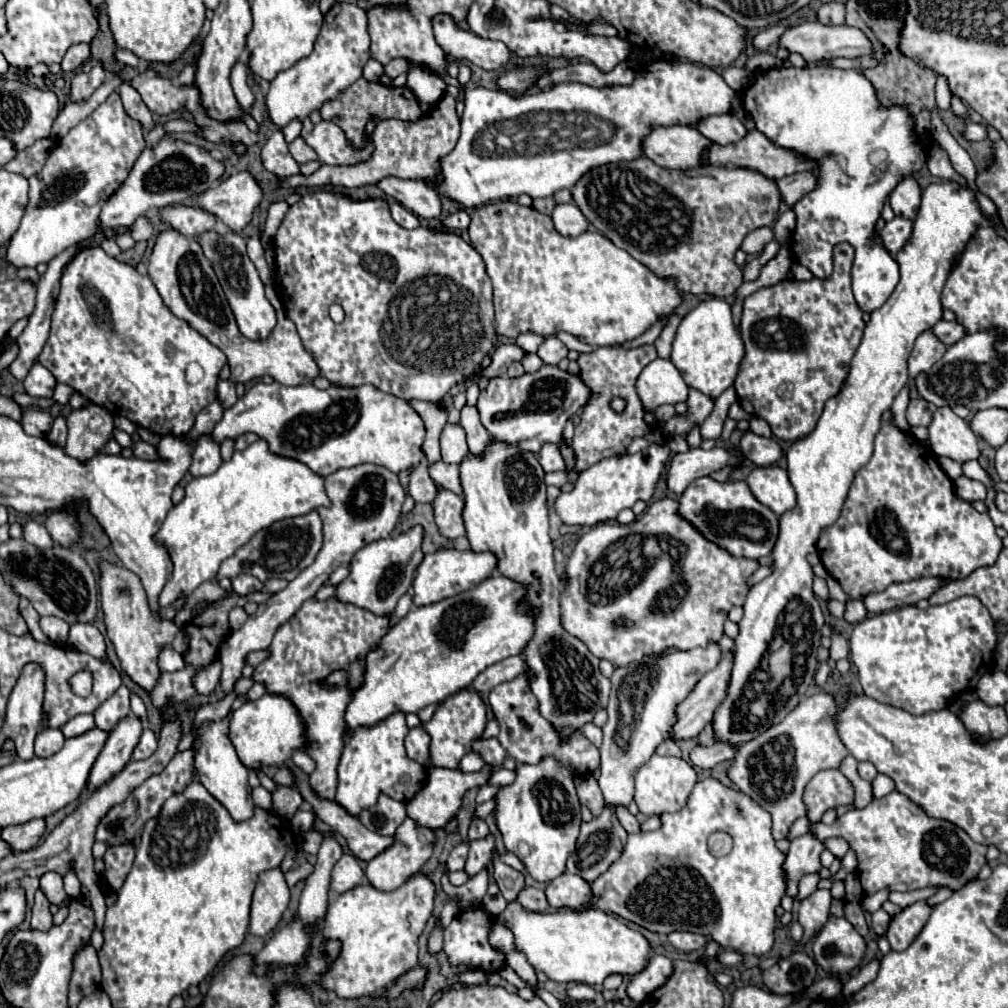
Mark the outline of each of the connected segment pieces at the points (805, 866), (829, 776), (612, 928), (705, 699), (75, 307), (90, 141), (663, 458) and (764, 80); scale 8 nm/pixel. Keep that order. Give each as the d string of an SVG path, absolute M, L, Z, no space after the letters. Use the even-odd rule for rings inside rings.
M802 835L794 841L790 841L790 849L788 849L788 855L782 865L786 893L790 897L798 895L798 881L806 873L818 873L822 869L822 865L820 865L822 851L824 851L822 841L814 839L812 835Z
M834 769L820 771L808 785L804 793L804 803L808 805L808 817L820 821L822 813L830 807L850 805L854 799L854 789L850 781Z
M508 903L506 911L498 915L506 921L516 937L516 947L526 953L532 967L544 971L552 981L560 983L586 983L586 985L602 985L608 975L636 975L644 971L650 959L650 943L648 939L628 929L616 917L588 909L582 913L574 911L554 911L554 913L532 913L518 903Z
M730 653L718 663L714 671L708 671L690 695L676 705L676 723L670 729L674 741L696 737L712 719L714 707L726 695L726 683L730 679Z
M100 247L82 249L64 269L60 283L50 337L38 361L58 383L70 385L88 401L106 407L112 415L122 415L160 437L190 433L196 415L216 399L216 385L226 365L226 355L164 305L148 275L140 275L134 267L108 257ZM188 363L198 363L204 369L204 383L192 385L186 381Z
M112 93L92 115L54 145L42 171L28 179L30 201L18 231L8 241L6 263L16 269L36 267L90 237L96 231L102 203L124 183L142 149L144 135L140 123L128 117L120 95ZM108 141L122 141L122 145L112 147Z
M658 443L658 445L650 445L648 449L636 455L602 459L600 463L580 473L572 491L558 495L558 499L554 501L554 513L562 519L564 525L594 527L598 523L616 519L616 515L622 509L632 507L638 499L648 501L652 497L652 491L658 483L660 473L668 463L668 457L670 457L670 447L666 443Z
M780 67L762 71L744 91L742 107L766 139L818 165L816 187L792 207L796 213L796 229L790 239L794 259L808 267L814 277L826 279L834 267L834 245L842 241L850 243L856 251L852 291L860 309L872 313L898 285L898 263L882 247L880 239L874 237L874 223L898 179L912 175L926 163L926 141L920 143L912 135L914 117L900 107L880 107L872 83L858 69L834 67ZM880 147L886 153L882 169L880 163L870 159Z

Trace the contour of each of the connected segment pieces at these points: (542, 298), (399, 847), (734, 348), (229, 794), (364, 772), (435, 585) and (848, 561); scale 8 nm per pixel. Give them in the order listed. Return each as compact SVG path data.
M494 201L488 205L482 205L478 209L474 209L470 213L470 227L468 227L468 235L470 235L470 243L472 247L480 253L480 257L486 263L486 273L492 281L494 287L494 309L496 309L496 331L502 337L508 339L516 339L520 333L536 333L536 335L554 335L560 331L566 331L570 335L574 335L578 341L588 343L592 347L602 347L602 345L616 345L616 343L628 343L636 337L640 337L652 323L658 321L658 317L662 315L672 315L674 309L680 305L680 293L674 287L674 283L670 283L670 279L658 279L652 271L648 271L646 267L642 267L642 263L638 263L634 257L630 257L626 251L618 249L610 239L606 239L604 235L600 235L598 231L586 231L580 237L562 237L552 223L552 217L542 215L540 211L536 211L534 207L522 207L514 201Z
M406 819L402 823L402 827L398 827L398 835L394 837L398 839L398 843L394 843L394 847L390 847L390 851L384 851L382 855L374 857L368 865L366 865L366 877L368 881L380 889L380 891L394 891L398 889L402 883L406 883L412 875L416 875L422 865L430 859L432 855L432 843L434 843L434 831L424 829L424 827L416 827L412 819Z
M712 297L708 301L702 301L694 311L690 311L682 319L676 331L670 361L682 373L686 385L716 397L724 393L728 387L732 387L742 359L744 359L744 341L740 335L740 327L734 323L732 305L728 301Z
M222 719L218 723L206 723L200 729L200 737L194 741L194 749L196 749L196 767L198 767L198 777L200 783L208 789L208 793L212 797L216 797L230 813L230 817L236 823L242 823L250 817L254 817L254 801L252 801L252 787L248 785L248 771L246 767L242 767L230 739L226 739L226 727L228 727L228 719Z
M394 713L372 729L354 731L344 745L338 763L338 791L336 803L342 805L350 815L358 817L364 809L376 805L378 795L394 797L396 801L410 801L426 783L426 767L412 761L404 749L404 737L408 725L404 713Z
M440 549L432 555L424 555L422 563L416 569L416 577L412 581L414 591L414 605L430 605L440 599L458 595L474 585L478 585L482 579L486 579L496 569L496 559L490 553L474 553L474 551L456 551L456 549Z
M888 409L882 415L882 425L874 439L872 459L856 473L840 517L832 527L822 531L816 547L826 571L850 597L860 597L880 593L892 583L920 577L940 575L946 579L964 579L974 567L994 563L1002 551L1002 539L994 529L996 527L986 513L978 513L970 503L956 495L956 487L942 471L936 455L912 433L894 425L894 415Z

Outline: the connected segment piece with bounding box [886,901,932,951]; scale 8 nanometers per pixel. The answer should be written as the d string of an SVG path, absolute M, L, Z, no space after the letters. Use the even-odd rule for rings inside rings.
M918 901L906 907L902 913L894 915L886 931L890 947L894 951L904 951L914 941L914 937L920 933L920 929L926 925L930 911L932 907L928 907L926 901Z

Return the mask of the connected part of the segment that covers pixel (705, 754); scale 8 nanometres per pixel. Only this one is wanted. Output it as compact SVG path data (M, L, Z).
M724 743L712 747L694 747L690 751L690 763L700 769L712 769L718 763L732 759L734 751L736 751L734 747L726 747Z

